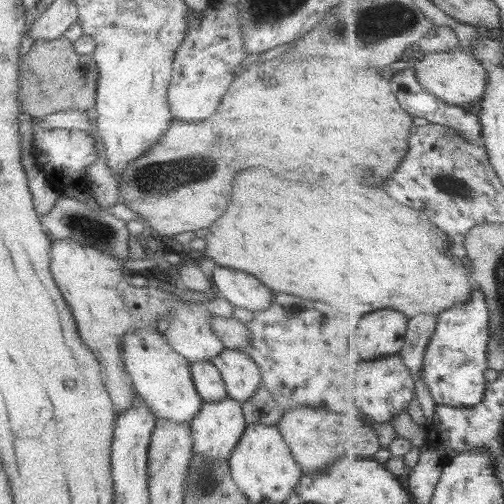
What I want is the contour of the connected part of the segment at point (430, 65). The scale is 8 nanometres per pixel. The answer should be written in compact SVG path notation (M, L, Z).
M466 50L444 51L425 54L425 58L414 63L414 69L420 84L429 89L438 98L451 105L462 107L463 104L481 102L481 96L487 92L489 74L488 70L478 58L475 58Z

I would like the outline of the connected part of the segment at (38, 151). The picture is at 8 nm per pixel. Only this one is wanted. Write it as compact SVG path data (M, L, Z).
M40 121L33 126L33 158L44 172L45 180L49 186L59 194L69 192L69 188L89 190L89 180L86 179L86 168L97 160L95 141L89 133L79 129L45 128Z

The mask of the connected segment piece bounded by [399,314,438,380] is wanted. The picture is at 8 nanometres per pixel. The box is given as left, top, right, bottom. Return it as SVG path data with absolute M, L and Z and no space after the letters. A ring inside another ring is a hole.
M420 314L408 323L405 346L401 349L401 356L407 368L411 370L415 380L421 376L425 353L435 331L437 330L438 314Z

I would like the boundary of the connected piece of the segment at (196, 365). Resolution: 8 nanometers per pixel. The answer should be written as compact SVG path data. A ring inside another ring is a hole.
M210 361L189 362L189 370L195 390L204 402L223 400L227 397L219 371Z

